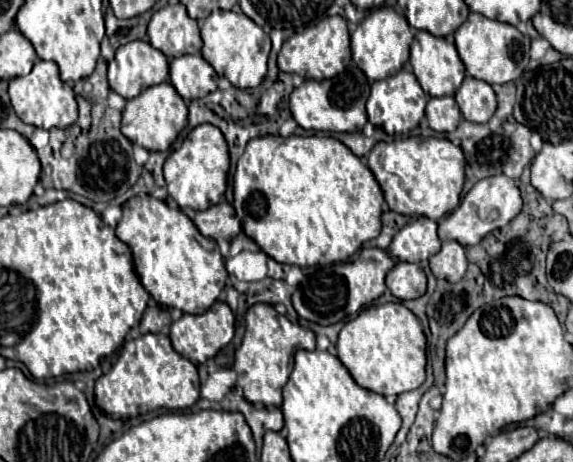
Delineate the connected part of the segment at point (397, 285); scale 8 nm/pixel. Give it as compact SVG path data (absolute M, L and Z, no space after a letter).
M401 261L387 273L387 287L401 301L417 299L427 291L427 277L421 265Z

